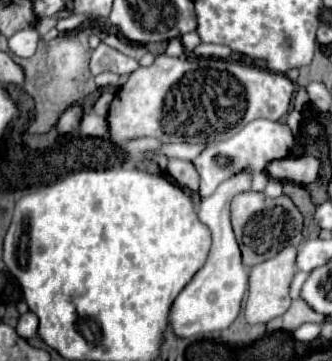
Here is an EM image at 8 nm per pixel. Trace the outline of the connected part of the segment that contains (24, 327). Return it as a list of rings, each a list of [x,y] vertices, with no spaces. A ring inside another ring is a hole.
[[[32,312],[22,314],[20,320],[18,320],[16,330],[18,330],[18,334],[22,338],[34,338],[34,336],[38,336],[38,316],[32,314]]]

